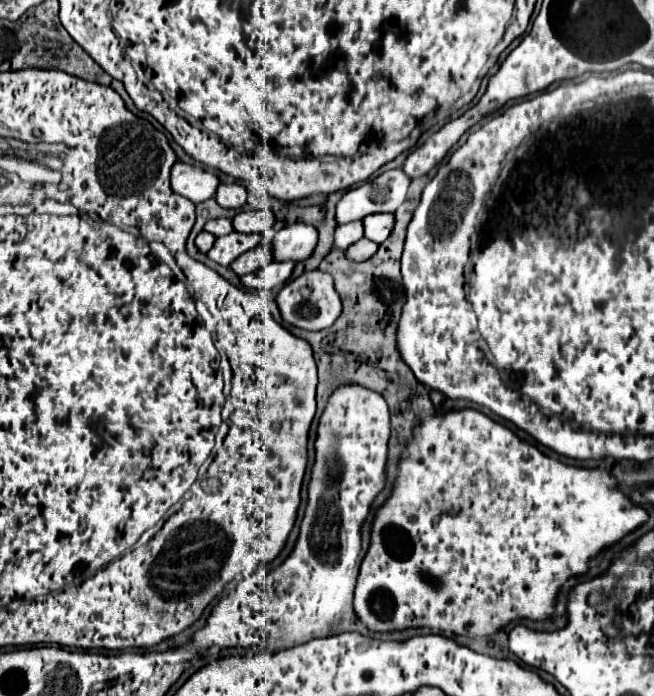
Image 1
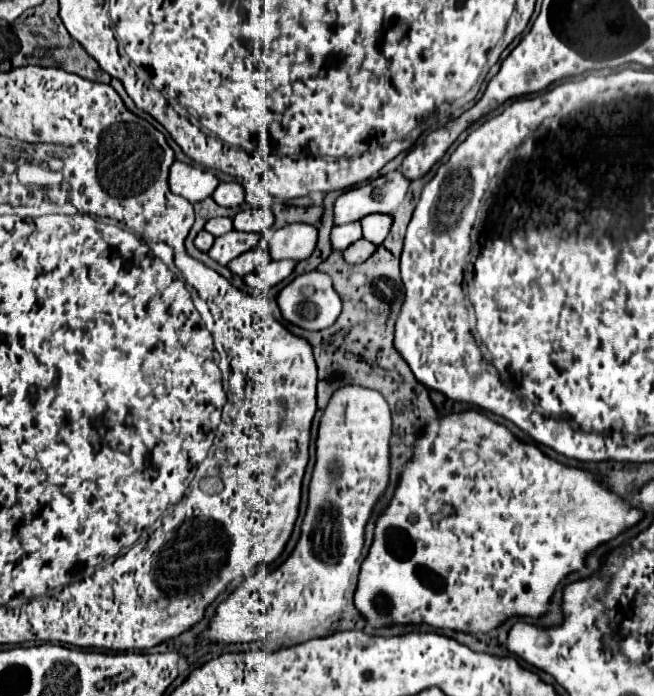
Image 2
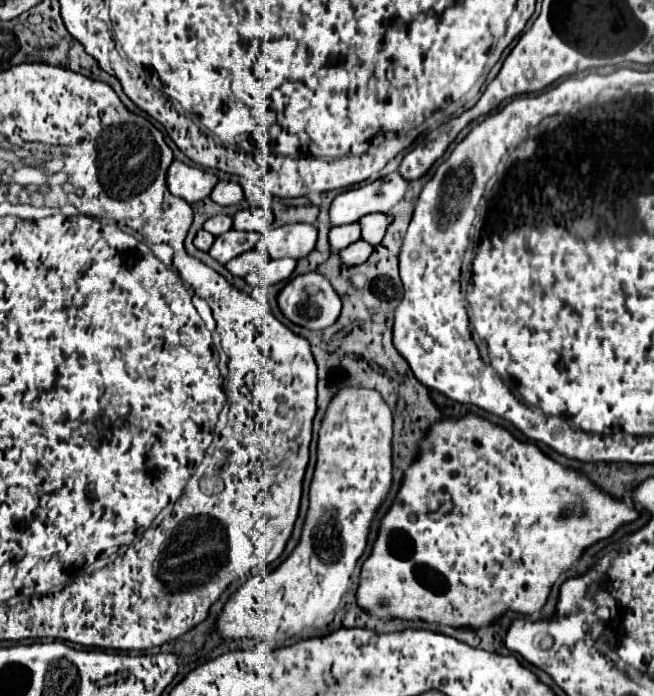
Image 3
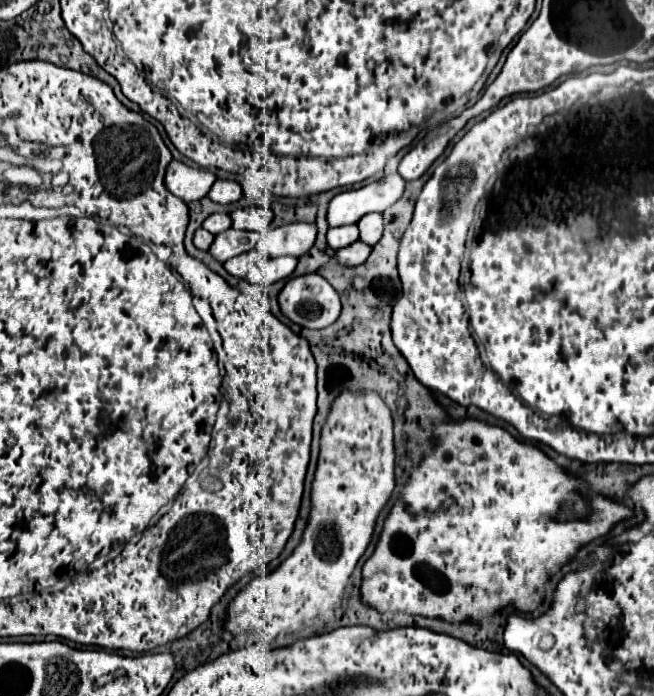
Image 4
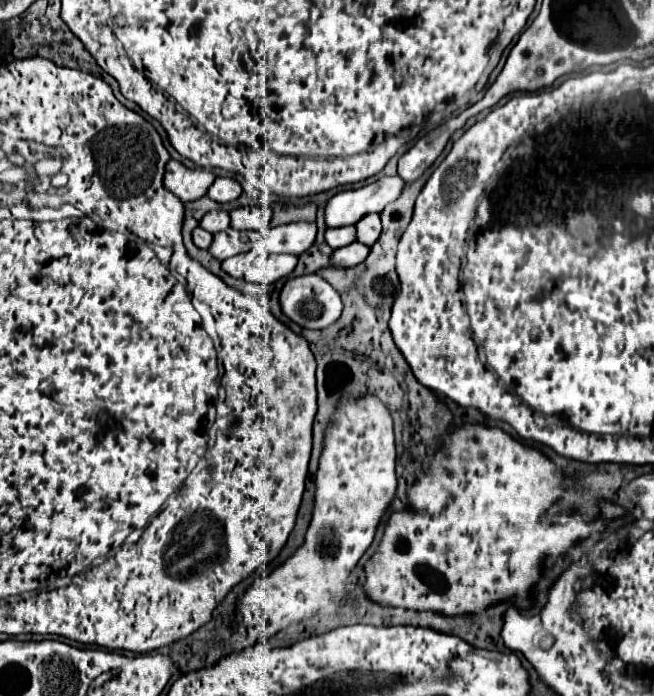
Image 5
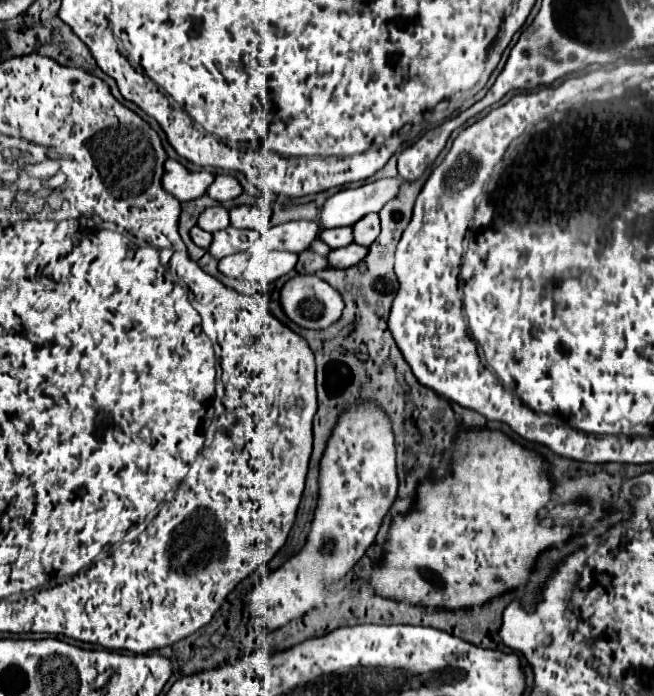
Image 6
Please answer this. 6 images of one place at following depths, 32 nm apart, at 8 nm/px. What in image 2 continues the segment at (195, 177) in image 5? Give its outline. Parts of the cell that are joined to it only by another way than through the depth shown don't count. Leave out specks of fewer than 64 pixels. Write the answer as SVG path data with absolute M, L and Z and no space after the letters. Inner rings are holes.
M174 162L170 168L170 190L184 196L192 204L210 198L216 186L218 178L204 168L190 166L184 162Z

